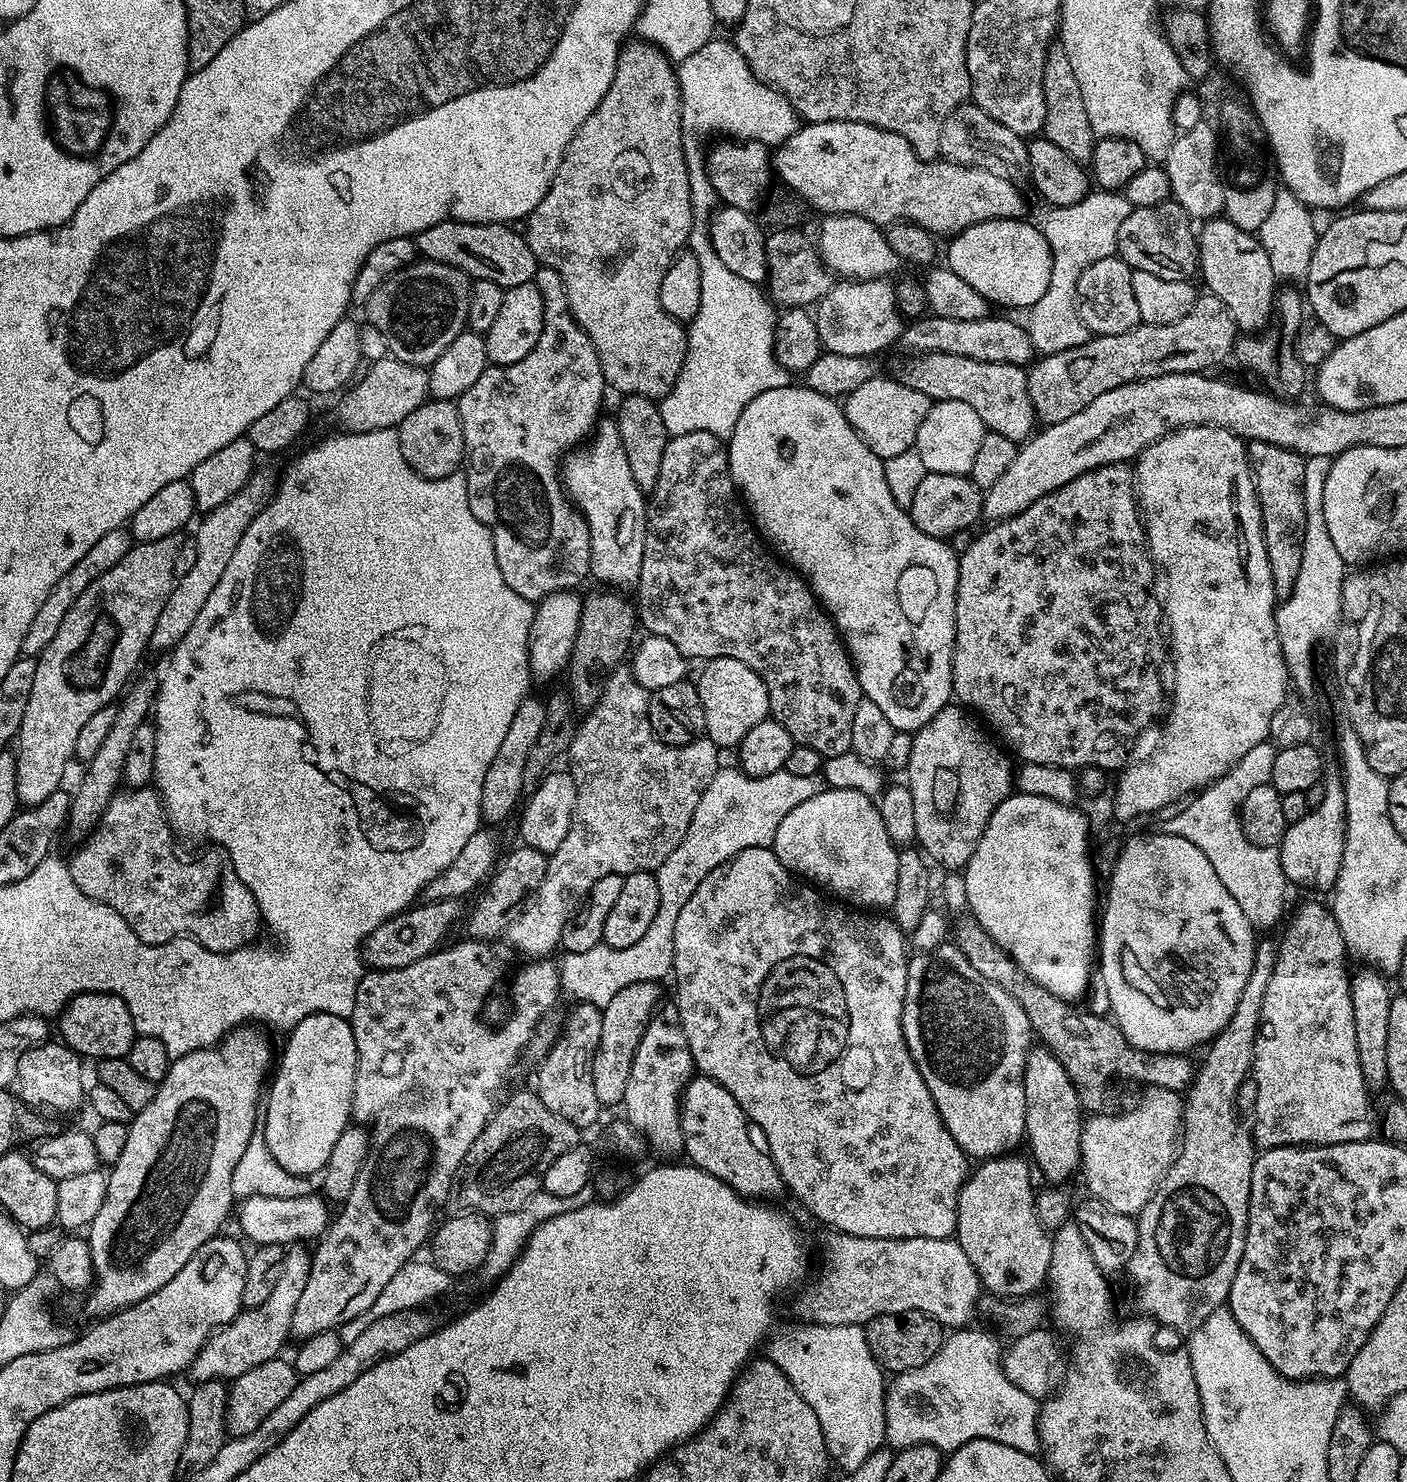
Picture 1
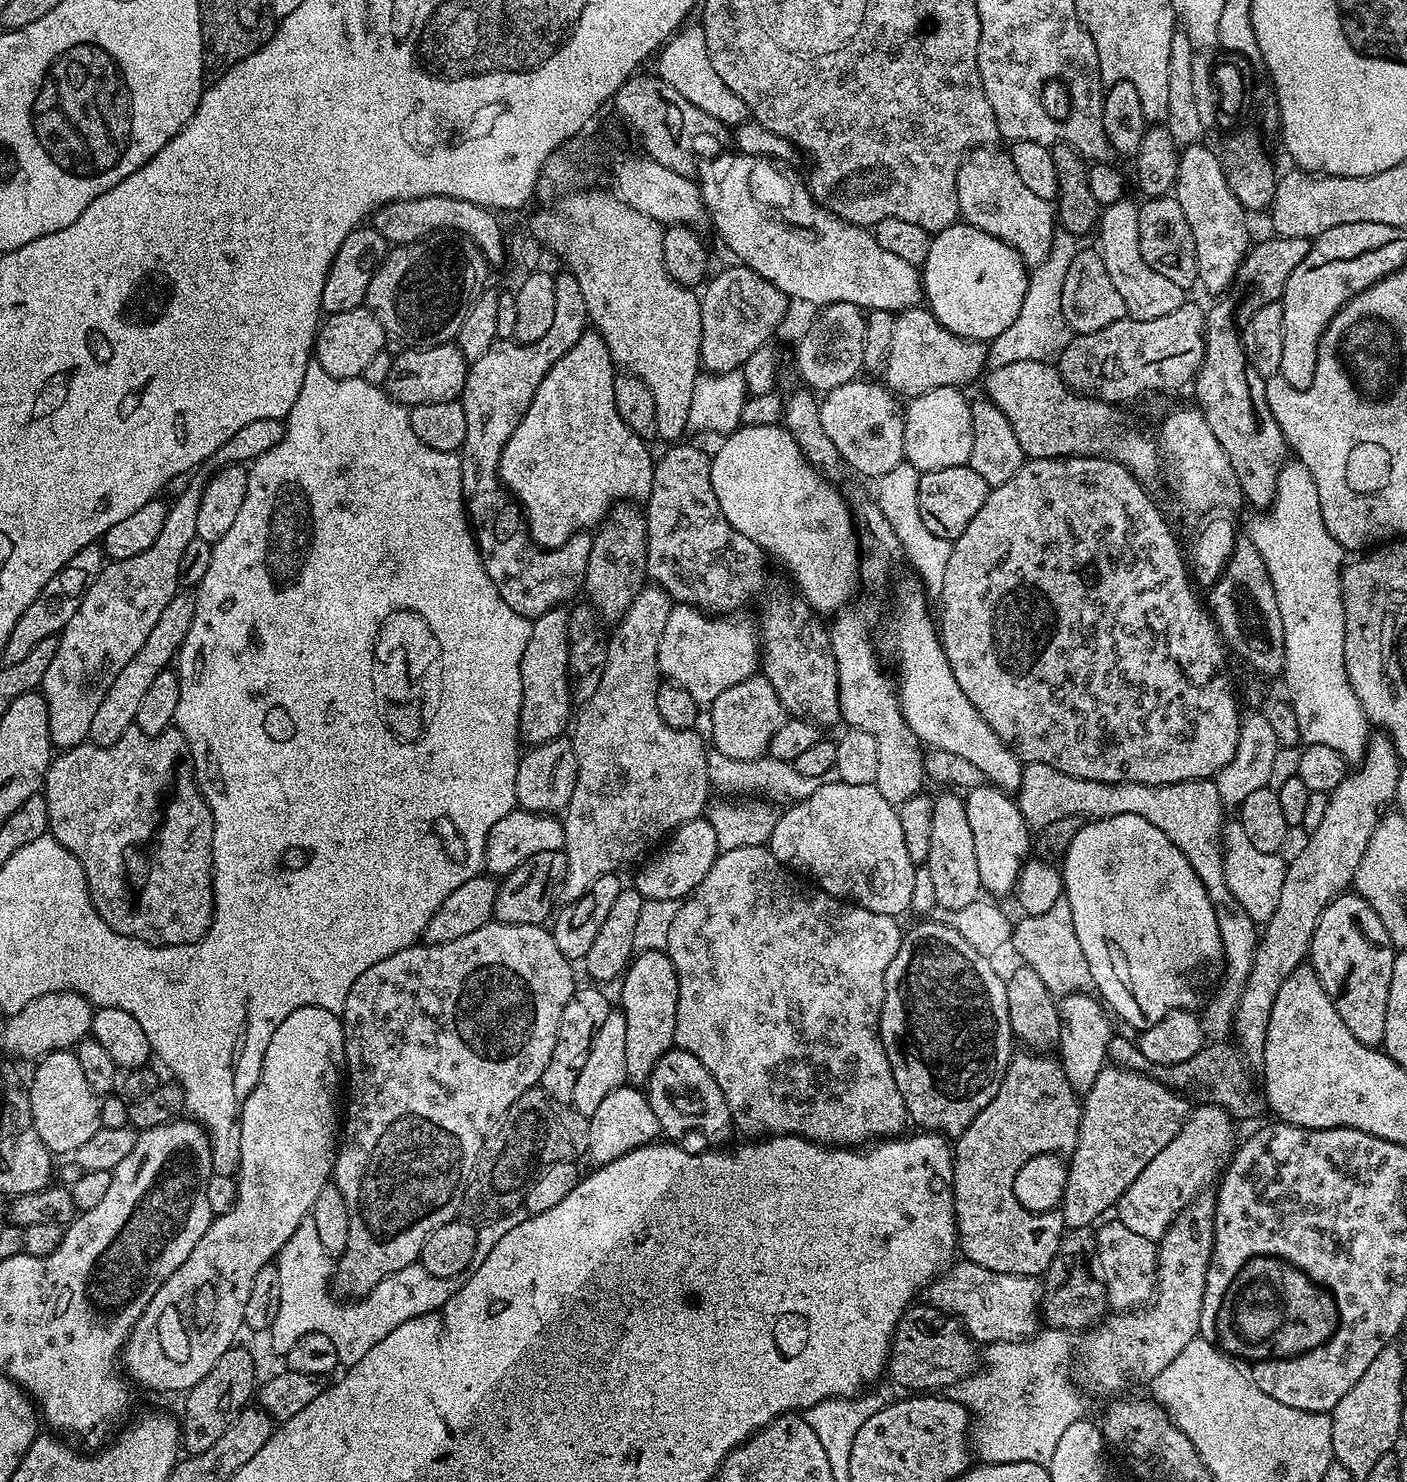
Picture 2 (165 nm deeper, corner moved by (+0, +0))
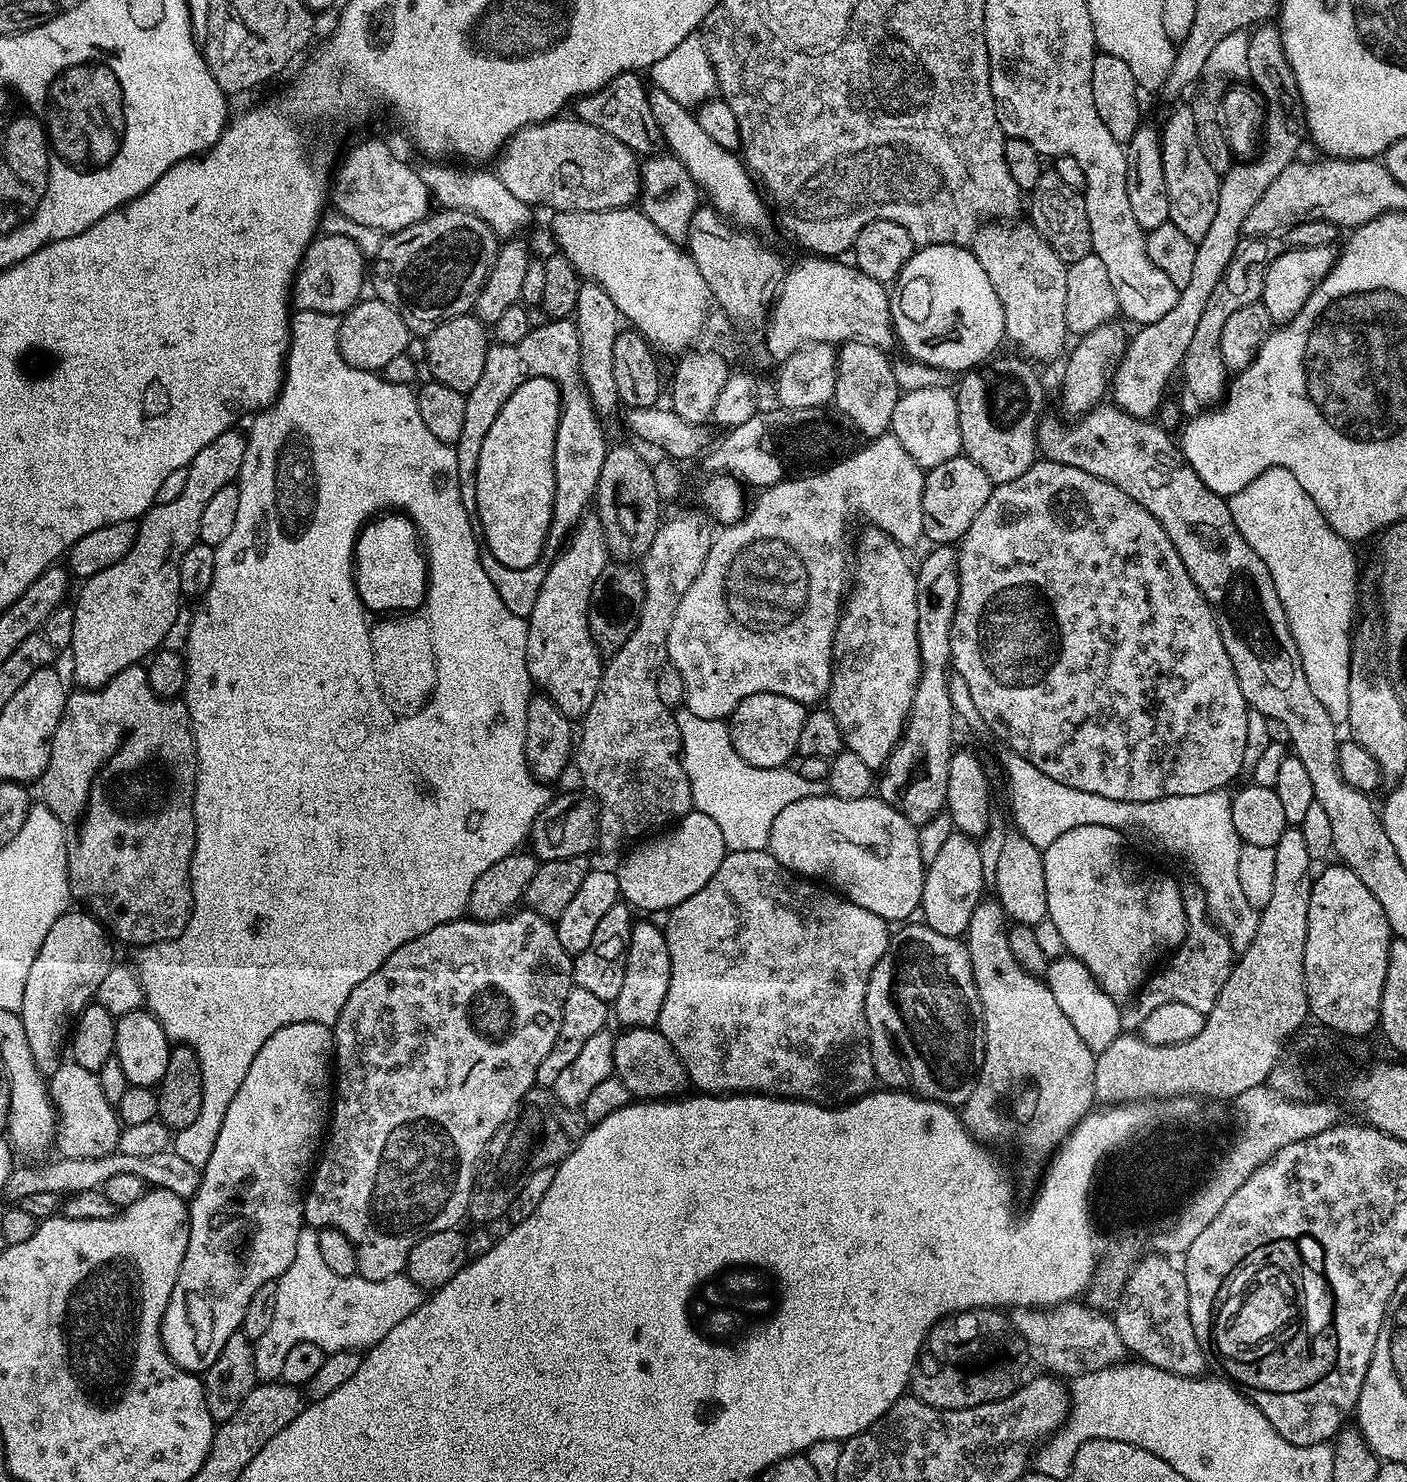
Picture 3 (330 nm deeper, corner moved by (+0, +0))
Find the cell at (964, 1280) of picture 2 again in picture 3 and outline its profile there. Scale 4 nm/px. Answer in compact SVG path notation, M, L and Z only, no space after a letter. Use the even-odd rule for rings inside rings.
M1069 1302L1058 1304L1050 1308L1016 1308L1013 1311L1010 1324L1024 1341L1027 1351L1041 1364L1041 1369L1055 1374L1060 1378L1075 1378L1084 1372L1093 1372L1110 1368L1113 1364L1119 1364L1125 1359L1126 1349L1122 1338L1118 1338L1116 1321L1111 1315L1097 1312L1094 1308L1089 1308L1084 1302Z

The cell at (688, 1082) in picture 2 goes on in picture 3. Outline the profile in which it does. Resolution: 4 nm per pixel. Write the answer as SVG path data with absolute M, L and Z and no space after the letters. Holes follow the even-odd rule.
M659 1027L624 1028L621 1033L614 1042L614 1076L625 1084L632 1098L637 1101L666 1100L679 1098L689 1091L686 1066L682 1066L674 1046L666 1042Z

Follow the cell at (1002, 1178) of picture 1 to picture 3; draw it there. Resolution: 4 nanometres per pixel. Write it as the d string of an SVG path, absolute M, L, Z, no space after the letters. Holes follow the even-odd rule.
M996 898L978 900L968 913L966 943L974 970L974 986L978 986L978 1002L982 1006L984 1061L970 1098L962 1105L964 1127L981 1142L1013 1136L1026 1159L1047 1161L1057 1145L1097 1103L1094 1090L1097 1053L1082 1042L1082 1034L1074 1030L1074 1022L1062 1014L1062 1006L1058 1006L1058 998L1054 998L1047 982L1018 966L1018 958L1010 951L1003 906Z

